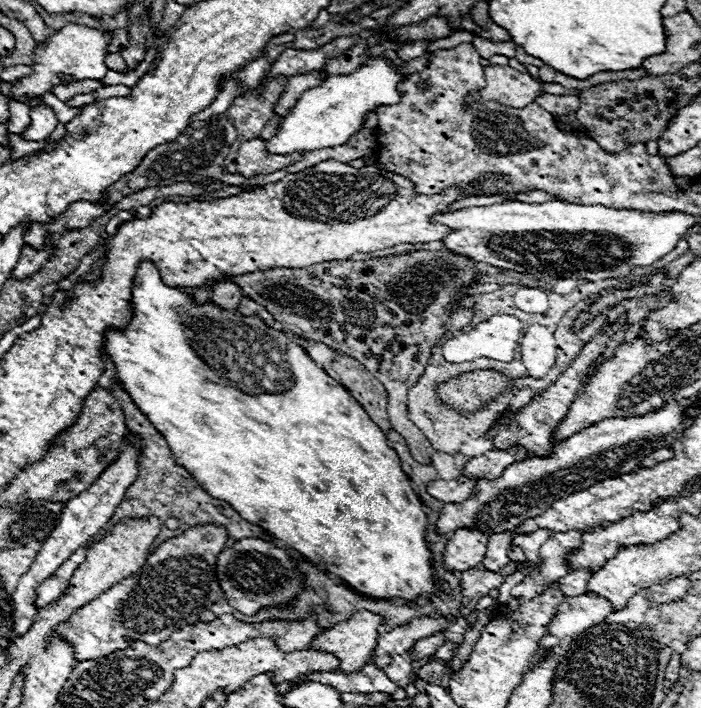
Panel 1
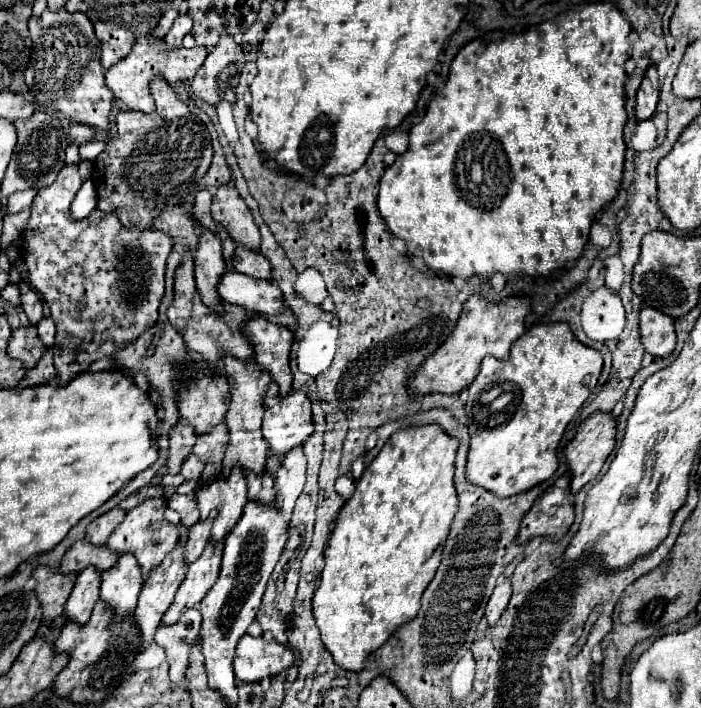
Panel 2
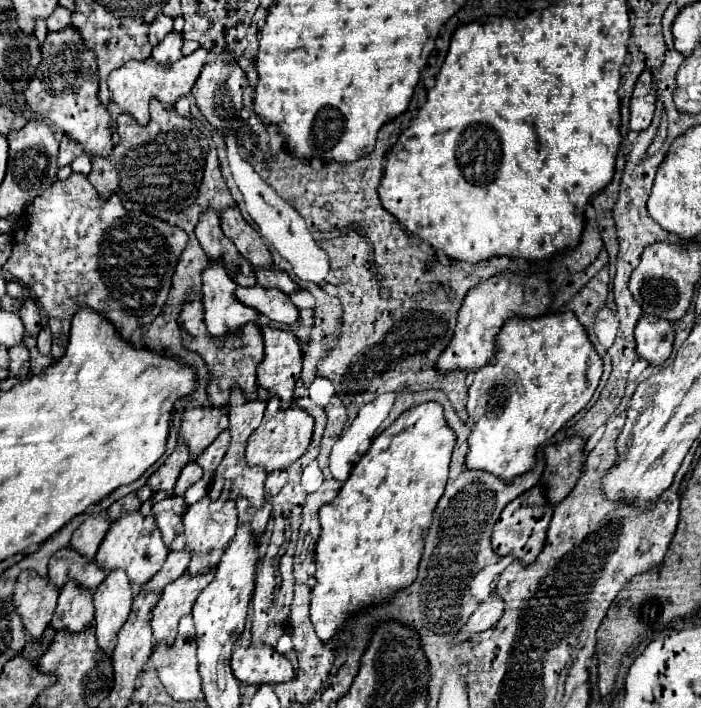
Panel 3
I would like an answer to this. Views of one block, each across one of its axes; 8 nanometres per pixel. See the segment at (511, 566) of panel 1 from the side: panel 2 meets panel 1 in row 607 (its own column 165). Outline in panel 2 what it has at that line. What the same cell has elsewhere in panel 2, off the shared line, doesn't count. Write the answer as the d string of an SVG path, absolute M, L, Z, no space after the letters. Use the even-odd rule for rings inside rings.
M178 422L172 430L170 430L170 456L166 460L166 464L160 468L160 476L164 474L178 474L180 466L184 464L184 460L192 454L192 446L196 444L196 432L192 426Z

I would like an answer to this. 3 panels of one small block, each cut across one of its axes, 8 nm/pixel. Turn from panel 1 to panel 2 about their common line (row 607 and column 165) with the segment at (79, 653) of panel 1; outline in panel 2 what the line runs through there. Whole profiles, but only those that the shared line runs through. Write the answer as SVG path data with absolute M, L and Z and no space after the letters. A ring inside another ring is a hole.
M154 78L150 82L150 90L154 90L154 100L158 106L154 114L134 110L118 112L116 134L112 136L108 148L94 160L92 180L98 192L98 208L102 212L116 212L124 226L150 228L156 214L184 206L196 194L196 184L206 174L214 154L206 126L188 110L186 104L180 102L174 88L168 88L164 80Z

